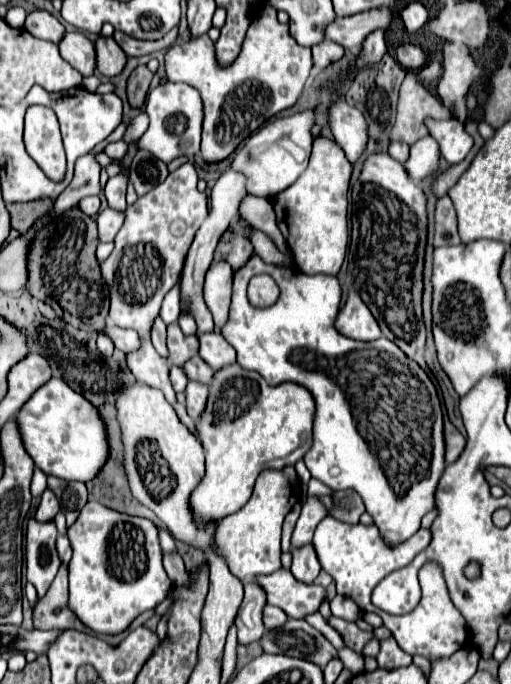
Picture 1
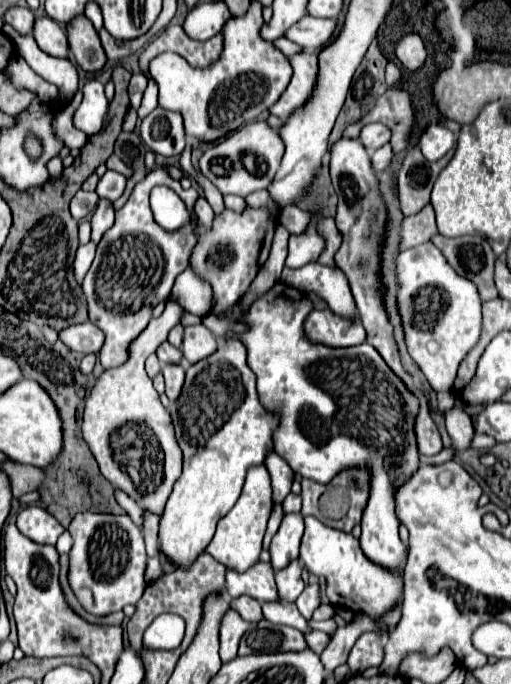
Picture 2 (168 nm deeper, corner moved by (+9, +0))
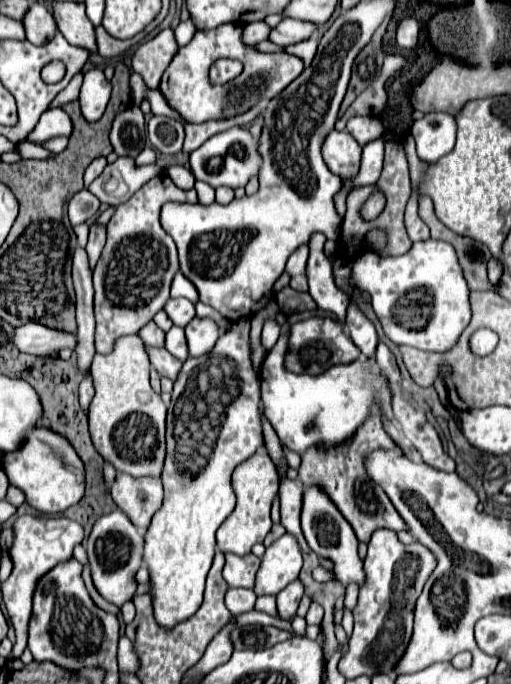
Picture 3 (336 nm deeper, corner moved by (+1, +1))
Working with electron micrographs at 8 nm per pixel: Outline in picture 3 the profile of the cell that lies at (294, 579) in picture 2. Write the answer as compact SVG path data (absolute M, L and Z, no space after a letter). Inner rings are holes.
M293 581L293 585L287 585L287 589L283 589L277 595L277 613L281 619L293 619L297 613L297 605L299 599L303 597L303 585L301 581Z

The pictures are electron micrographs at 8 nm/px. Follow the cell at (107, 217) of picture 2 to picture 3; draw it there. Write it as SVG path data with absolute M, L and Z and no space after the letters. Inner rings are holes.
M91 225L89 243L87 243L87 247L85 247L85 251L87 251L87 257L89 257L89 267L91 267L91 269L95 269L97 261L99 261L99 257L101 257L103 245L105 245L105 227Z

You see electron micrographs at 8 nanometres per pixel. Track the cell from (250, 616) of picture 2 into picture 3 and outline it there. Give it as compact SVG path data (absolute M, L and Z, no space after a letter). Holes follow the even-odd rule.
M227 589L225 595L225 605L233 615L241 615L253 609L255 605L255 593L251 593L251 589Z

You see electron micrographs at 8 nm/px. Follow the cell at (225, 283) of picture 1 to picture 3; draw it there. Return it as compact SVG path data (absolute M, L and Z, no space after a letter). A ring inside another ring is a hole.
M177 273L171 281L171 297L185 297L191 303L197 303L197 293L195 293L195 285L191 285L191 281L187 281L187 277L183 277L183 273Z

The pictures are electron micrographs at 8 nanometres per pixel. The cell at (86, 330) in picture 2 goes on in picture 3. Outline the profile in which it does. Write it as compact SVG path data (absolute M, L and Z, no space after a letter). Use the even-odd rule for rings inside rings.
M27 323L21 327L13 329L11 343L21 351L21 353L31 353L31 355L49 355L51 351L59 349L75 349L75 335L73 333L59 333L55 329L47 329L45 325L39 323Z

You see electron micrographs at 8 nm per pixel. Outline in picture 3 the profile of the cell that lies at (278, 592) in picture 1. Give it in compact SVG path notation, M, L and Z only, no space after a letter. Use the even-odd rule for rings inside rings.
M225 553L225 565L223 565L223 579L227 581L229 587L247 587L255 583L255 573L259 569L259 557L253 553L247 555L235 555L235 553Z

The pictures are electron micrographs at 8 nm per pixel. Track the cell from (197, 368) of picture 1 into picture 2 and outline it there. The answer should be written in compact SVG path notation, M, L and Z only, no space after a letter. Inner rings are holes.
M163 342L159 348L157 348L157 356L159 356L159 362L161 364L181 364L185 358L183 358L183 352L175 346L171 346L169 342Z

